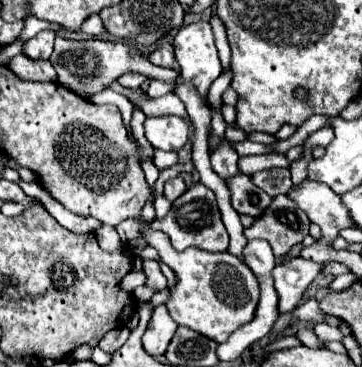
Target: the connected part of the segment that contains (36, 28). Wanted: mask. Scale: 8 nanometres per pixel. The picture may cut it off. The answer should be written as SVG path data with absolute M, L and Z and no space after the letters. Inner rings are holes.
M30 16L25 20L25 27L23 28L18 40L23 42L28 41L30 38L33 38L38 32L50 29L55 32L61 29L61 26L58 24L52 24L44 20L40 20L34 16Z

